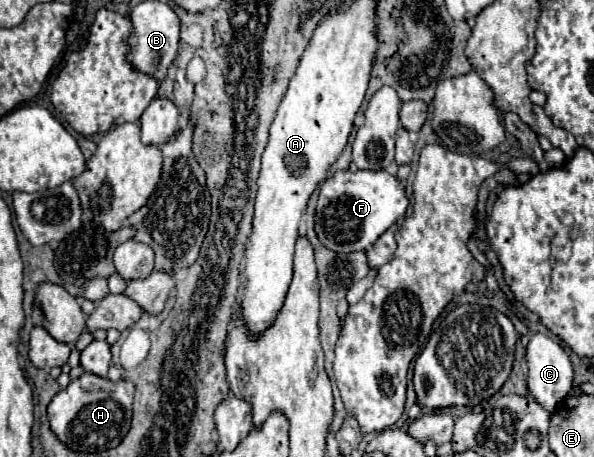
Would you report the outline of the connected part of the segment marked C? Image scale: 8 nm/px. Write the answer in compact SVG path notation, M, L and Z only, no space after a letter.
M535 333L527 345L527 365L529 365L529 377L527 377L527 387L533 395L535 401L539 401L545 409L553 411L571 391L573 387L573 363L569 355L563 351L559 343L549 339L543 333Z

